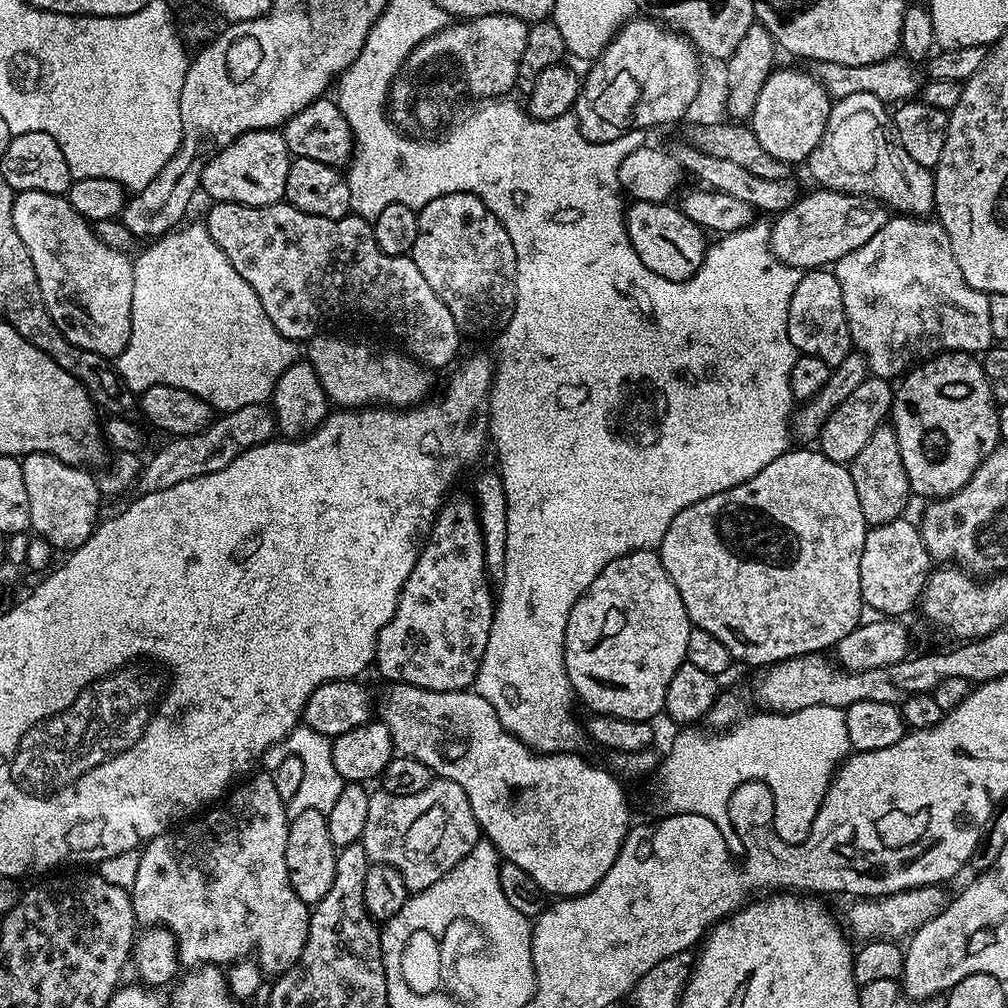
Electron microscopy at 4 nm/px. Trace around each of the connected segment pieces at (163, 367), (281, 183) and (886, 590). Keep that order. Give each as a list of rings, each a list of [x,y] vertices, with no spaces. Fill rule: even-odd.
[[[207,223],[187,224],[177,227],[169,232],[167,236],[161,236],[155,242],[149,243],[145,247],[148,249],[140,257],[135,257],[132,266],[134,270],[132,329],[130,330],[128,345],[124,347],[122,354],[115,357],[114,360],[114,367],[119,379],[125,389],[128,387],[136,388],[135,390],[143,390],[159,384],[178,386],[182,390],[190,390],[190,394],[202,398],[211,408],[219,410],[221,413],[228,413],[238,410],[239,407],[250,406],[251,404],[264,404],[276,388],[278,378],[282,378],[282,374],[287,368],[296,363],[298,359],[298,353],[296,353],[296,348],[298,348],[297,341],[287,340],[285,336],[278,334],[274,322],[270,322],[270,318],[266,318],[266,310],[262,310],[262,302],[258,302],[258,294],[254,294],[250,282],[246,282],[246,278],[242,278],[242,274],[238,274],[238,270],[234,270],[234,266],[226,258],[226,254],[222,254],[222,250],[218,250],[214,238],[210,238]]]
[[[267,128],[254,130],[234,138],[215,156],[208,157],[200,170],[200,188],[209,196],[209,201],[242,206],[270,206],[284,200],[286,174],[290,174],[293,155],[288,151],[284,133]]]
[[[901,518],[869,527],[860,563],[860,589],[865,605],[881,617],[904,618],[911,608],[913,611],[919,605],[933,567],[926,542],[922,542],[920,529],[913,521],[911,524],[908,518]]]

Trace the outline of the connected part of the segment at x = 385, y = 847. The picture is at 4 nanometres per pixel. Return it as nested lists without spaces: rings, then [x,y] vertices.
[[[436,778],[425,783],[418,794],[409,796],[394,796],[387,790],[379,791],[373,791],[370,795],[370,810],[366,810],[366,830],[362,843],[372,864],[389,864],[398,870],[409,893],[421,892],[438,882],[438,878],[454,870],[454,866],[458,866],[458,862],[462,862],[462,858],[466,858],[466,854],[481,843],[482,833],[474,818],[474,810],[470,810],[466,790],[462,790],[458,782]]]

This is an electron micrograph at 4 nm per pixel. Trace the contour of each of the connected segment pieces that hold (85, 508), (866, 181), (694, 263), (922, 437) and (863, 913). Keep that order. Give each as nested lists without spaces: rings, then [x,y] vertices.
[[[32,452],[20,460],[20,465],[30,498],[31,531],[46,538],[56,550],[82,546],[98,523],[102,488],[97,478],[88,473],[91,471],[87,467],[67,464],[45,452]]]
[[[850,94],[835,101],[826,130],[808,155],[806,167],[819,187],[879,200],[893,213],[924,218],[935,209],[934,175],[914,162],[896,137],[894,120],[874,94]]]
[[[645,200],[629,203],[626,208],[626,223],[628,237],[638,254],[638,258],[642,258],[642,262],[650,270],[654,270],[654,274],[667,280],[691,280],[699,273],[696,271],[703,266],[704,259],[708,256],[707,238],[709,239],[709,237],[706,235],[705,229],[699,228],[694,222],[690,222],[690,218],[686,218],[686,214],[682,214],[675,203],[659,204]]]
[[[945,350],[913,367],[899,384],[892,398],[890,423],[898,434],[898,446],[902,450],[902,466],[906,466],[912,491],[917,497],[953,496],[955,492],[962,490],[962,486],[966,486],[966,482],[970,482],[981,462],[1002,440],[998,405],[990,394],[990,382],[986,382],[983,363],[975,355],[967,352]]]
[[[928,884],[925,888],[910,888],[907,892],[895,892],[889,896],[860,898],[849,903],[852,905],[849,906],[843,923],[853,937],[857,936],[857,941],[890,940],[900,942],[912,936],[917,928],[930,922],[932,918],[944,911],[950,899],[949,893],[944,893],[944,890],[943,887]]]

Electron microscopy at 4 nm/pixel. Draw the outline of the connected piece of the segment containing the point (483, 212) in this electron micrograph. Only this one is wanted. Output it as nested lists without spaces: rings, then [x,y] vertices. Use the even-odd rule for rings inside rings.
[[[469,192],[442,194],[416,213],[418,234],[410,253],[430,290],[454,314],[461,333],[499,333],[516,305],[516,251],[506,226]]]

